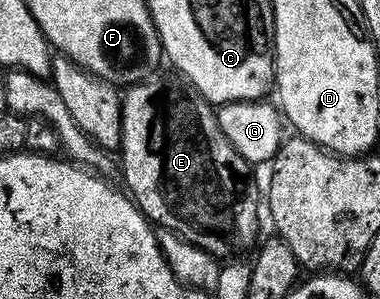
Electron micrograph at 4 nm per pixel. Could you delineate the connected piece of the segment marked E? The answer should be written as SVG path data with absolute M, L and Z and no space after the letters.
M183 77L175 78L148 79L145 83L134 84L128 92L126 90L123 92L120 105L122 129L120 130L120 146L118 148L120 163L124 166L125 184L123 183L123 186L132 202L139 207L149 223L165 231L174 231L178 235L183 235L186 241L190 241L190 245L198 245L198 249L216 256L217 260L224 261L237 253L243 252L240 251L243 247L250 246L249 248L251 248L257 242L256 234L260 231L260 211L262 215L262 195L256 189L253 168L237 153L234 145L230 145L230 141L226 141L226 133L222 133L222 129L216 120L216 107L209 103L187 79Z

